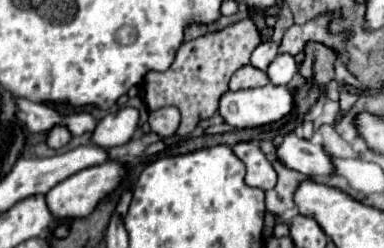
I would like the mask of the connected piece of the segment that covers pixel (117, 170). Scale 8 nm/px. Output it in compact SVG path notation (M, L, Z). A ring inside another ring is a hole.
M107 160L105 164L99 164L99 166L81 170L81 172L77 172L77 174L69 176L67 180L59 182L57 186L53 186L53 188L45 194L45 202L47 202L47 208L49 208L51 216L53 216L53 220L55 220L55 222L69 222L69 220L73 220L73 218L89 216L89 214L95 210L95 206L99 204L99 200L101 200L105 194L113 192L113 190L119 186L119 182L123 180L125 174L127 174L127 170L125 170L123 164Z

